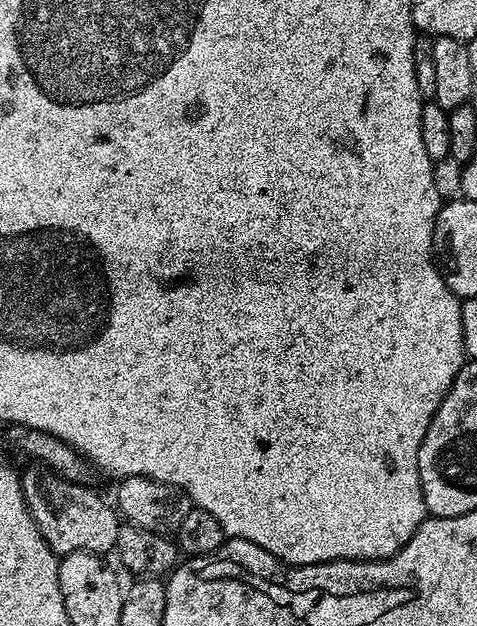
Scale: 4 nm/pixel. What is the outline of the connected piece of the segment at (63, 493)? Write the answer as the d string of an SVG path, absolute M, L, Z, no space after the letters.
M44 473L40 479L40 487L25 486L24 500L30 509L30 517L34 517L46 545L50 545L50 549L58 557L78 550L92 551L103 556L104 551L111 552L116 546L122 526L121 516L109 500L108 504L102 496L95 495L90 488L76 482Z

